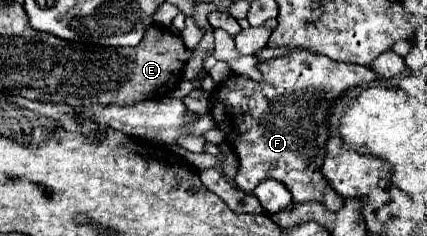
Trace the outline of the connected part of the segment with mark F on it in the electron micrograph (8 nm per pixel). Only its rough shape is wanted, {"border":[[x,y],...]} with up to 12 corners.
{"border":[[308,50],[230,74],[212,120],[238,188],[274,178],[294,202],[344,200],[320,172],[328,114],[376,84]]}

